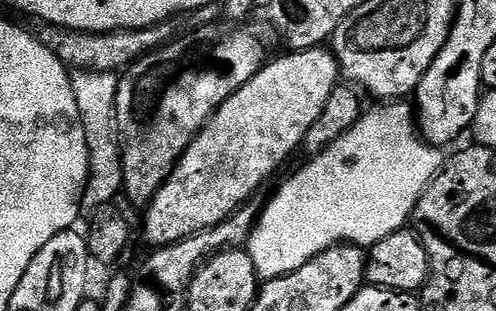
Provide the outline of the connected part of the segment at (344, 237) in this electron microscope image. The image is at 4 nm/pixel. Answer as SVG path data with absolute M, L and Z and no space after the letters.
M393 100L388 104L377 104L373 111L362 113L359 121L354 126L346 130L345 133L338 136L324 150L314 153L313 158L306 166L301 166L281 187L277 190L277 195L270 200L266 206L260 211L257 225L249 233L247 249L251 260L257 269L257 277L261 280L270 278L278 278L284 274L295 272L299 268L303 268L303 264L307 264L307 260L311 260L315 256L319 256L327 248L339 246L342 244L352 244L362 248L374 246L379 240L383 240L387 236L391 236L391 232L406 229L407 223L412 219L413 209L417 206L417 199L420 198L424 190L432 182L433 178L439 173L443 165L443 158L440 158L438 151L430 146L419 133L419 127L415 121L415 110L408 101Z

